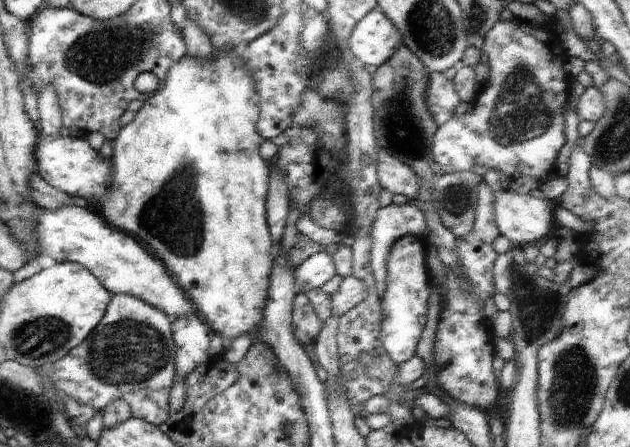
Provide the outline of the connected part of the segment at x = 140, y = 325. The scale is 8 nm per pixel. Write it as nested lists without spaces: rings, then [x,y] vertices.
[[[113,294],[109,301],[106,313],[103,315],[101,322],[93,329],[93,332],[81,343],[75,347],[66,357],[59,359],[51,366],[53,376],[53,387],[56,389],[56,396],[59,402],[64,404],[67,419],[76,423],[75,426],[85,427],[87,421],[91,419],[95,413],[101,412],[109,403],[116,400],[123,400],[126,405],[129,405],[130,413],[135,418],[140,418],[145,422],[151,423],[157,427],[161,426],[169,417],[169,393],[176,377],[176,346],[173,340],[172,319],[163,311],[149,306],[149,303],[142,301],[140,298],[130,294]]]

